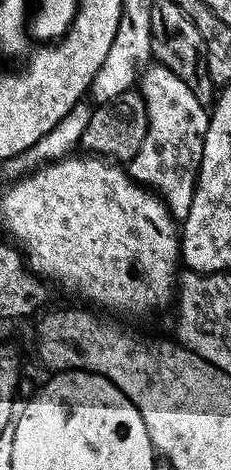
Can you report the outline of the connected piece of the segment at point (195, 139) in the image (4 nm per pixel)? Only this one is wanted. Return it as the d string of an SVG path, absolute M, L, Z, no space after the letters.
M151 62L141 72L136 87L146 106L148 127L144 145L140 145L136 157L128 164L128 174L135 183L141 183L163 199L175 220L184 220L188 217L188 209L192 209L210 111L200 105L196 93L192 93L192 89L188 89L188 85L184 85L184 81L180 81L172 69L156 62Z

